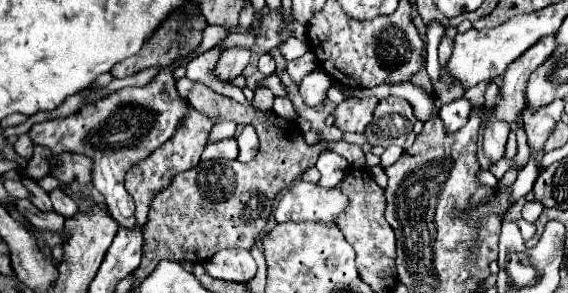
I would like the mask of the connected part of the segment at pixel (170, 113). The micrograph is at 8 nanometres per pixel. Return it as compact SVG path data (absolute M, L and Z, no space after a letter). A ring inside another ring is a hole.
M164 69L146 87L120 89L116 93L110 93L104 99L98 99L94 103L84 105L78 113L74 113L70 117L36 123L28 131L28 137L32 139L34 145L44 145L54 155L58 155L58 153L80 153L80 155L86 155L94 163L94 167L92 167L92 183L104 195L106 205L110 207L114 219L120 223L120 227L134 227L134 203L132 203L132 195L128 195L128 191L124 187L124 175L126 175L126 171L132 165L136 165L140 159L146 159L156 147L160 147L164 141L168 141L176 133L176 129L182 123L184 115L188 115L186 101L176 91L176 81L172 77L172 69Z

